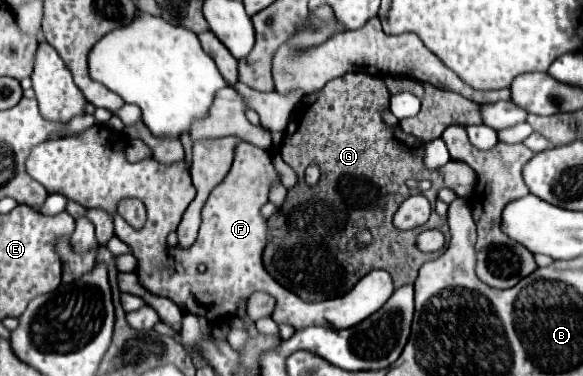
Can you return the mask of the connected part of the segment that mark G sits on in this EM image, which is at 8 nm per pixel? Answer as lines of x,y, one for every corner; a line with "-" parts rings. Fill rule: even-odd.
350,72
350,74
344,74
344,76
340,76
340,78
330,80
318,94
306,96
306,98
298,104
298,108
292,112
290,124
288,124
288,128
286,128
286,132
284,132
284,142
282,142
280,154
282,154
282,160
284,160
288,166
292,166
292,170
296,172
298,184
288,190
286,202
276,210
274,216
268,218
268,226
270,226
270,232
268,232
268,234
270,234
270,238
266,238
266,250
262,252
262,264
266,266
266,270
270,272
272,278
278,278
278,284
282,284
286,290
292,290
292,292
294,292
296,296
300,296
302,300
320,302
320,300
328,300
328,298
338,298
338,296
346,294
362,276
366,276
366,274
372,272
372,270
386,270
386,272
392,276
394,288
400,288
402,284
412,284
412,282
416,280
416,276
418,276
420,266
422,266
424,262
428,262
428,260
436,260
436,258
444,252
444,248
438,250
438,252
430,252
430,254
420,252
420,250
416,248
416,236
418,236
422,230
440,230
440,232
448,238
446,218
442,218
438,212
434,212
434,202
436,202
438,190
440,190
440,188
452,188
456,194
465,194
467,198
472,194
472,190
474,190
476,172
474,172
472,168
468,168
464,162
450,160
446,166
442,166
442,168
438,168
438,170
432,170
432,172
424,168
424,162
422,162
422,158
424,158
424,142
418,140
418,138
414,138
414,136
410,136
410,134
404,134
404,132
400,130
400,126
392,126
392,128
390,128
390,126
384,124
382,112
388,108
388,100
390,100
390,94
388,94
388,88
386,88
386,84
384,84
382,78
370,76
370,74
362,74
362,72
-
312,162
318,164
318,168
320,168
320,180
318,180
316,186
308,186
308,184
304,182
304,170
306,170
308,164
312,164
-
410,178
414,178
414,180
424,180
424,178
428,178
428,180
432,182
432,188
426,190
426,192
422,192
422,190
418,190
418,188
408,188
408,186
406,186
406,180
410,180
-
414,194
424,194
424,196
430,200
430,204
432,204
430,220
428,220
426,224
414,228
414,230
398,230
398,228
394,228
394,226
392,226
392,216
394,216
394,212
398,210
398,206
400,206
406,198
410,198
410,196
414,196
-
358,230
370,230
370,232
374,234
374,242
370,242
370,246
358,246
358,240
356,240

